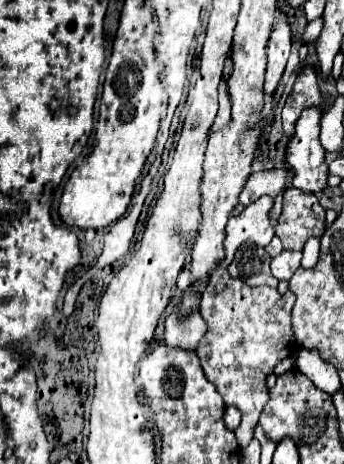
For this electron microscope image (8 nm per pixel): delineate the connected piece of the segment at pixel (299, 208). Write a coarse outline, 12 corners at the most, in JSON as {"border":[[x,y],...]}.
{"border":[[284,193],[276,225],[284,249],[322,237],[324,209],[312,193]]}

